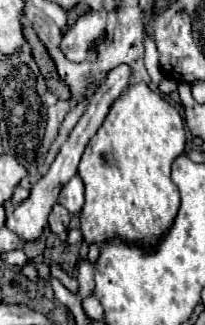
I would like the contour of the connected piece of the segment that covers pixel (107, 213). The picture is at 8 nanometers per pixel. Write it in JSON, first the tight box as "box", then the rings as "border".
{"box":[79,83,187,245],"border":[[[147,83],[129,85],[127,91],[113,101],[109,115],[89,141],[79,163],[79,177],[85,183],[85,205],[79,215],[83,239],[87,243],[105,243],[109,237],[119,235],[125,237],[125,241],[153,245],[173,225],[179,209],[179,193],[169,173],[173,159],[183,153],[185,141],[187,133],[179,111],[159,93],[151,91]]]}

